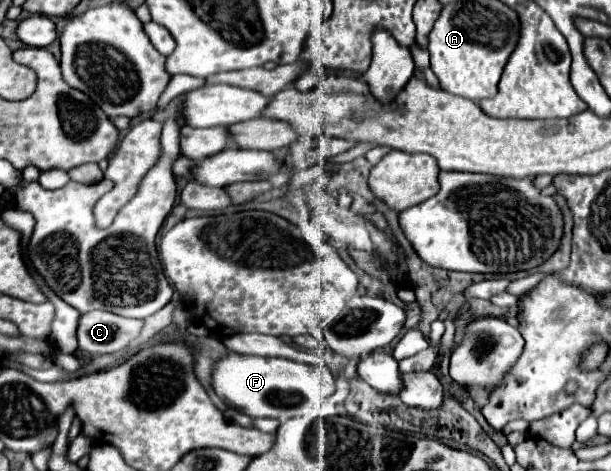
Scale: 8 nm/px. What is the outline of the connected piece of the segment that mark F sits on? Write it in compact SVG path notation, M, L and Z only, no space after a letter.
M230 353L220 357L220 361L214 365L212 385L216 395L228 407L236 407L240 413L250 415L252 419L268 415L286 421L324 403L326 397L334 393L334 375L328 371L328 367L314 367L280 357Z

